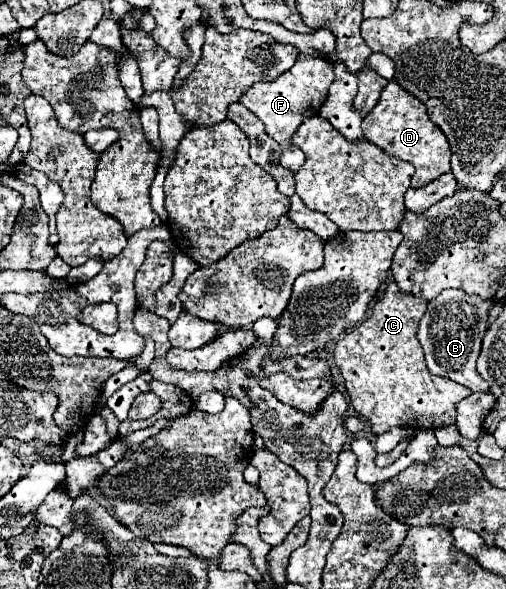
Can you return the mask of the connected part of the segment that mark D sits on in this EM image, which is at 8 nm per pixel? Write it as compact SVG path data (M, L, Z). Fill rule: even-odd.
M389 82L385 90L381 92L381 98L377 106L365 116L363 120L363 132L365 138L379 146L389 156L395 156L399 160L409 160L415 166L413 182L411 186L427 186L441 174L451 170L451 148L447 144L447 138L443 132L429 120L425 106L421 106L421 100L415 100L409 92L405 92L397 82Z

